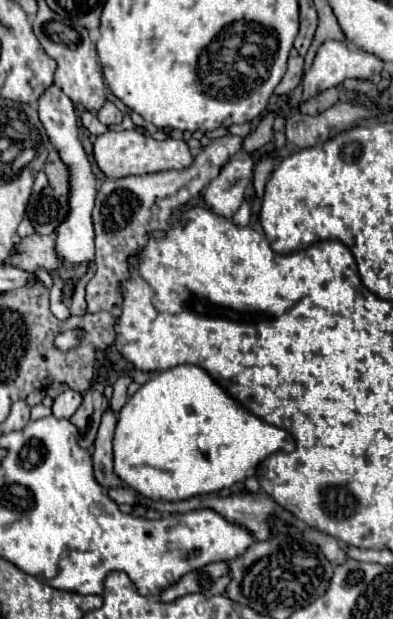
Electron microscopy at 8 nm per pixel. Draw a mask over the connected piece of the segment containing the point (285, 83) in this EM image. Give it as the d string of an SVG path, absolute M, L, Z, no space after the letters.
M289 57L289 65L287 71L281 79L281 83L275 87L277 95L289 95L301 81L303 75L303 57Z

